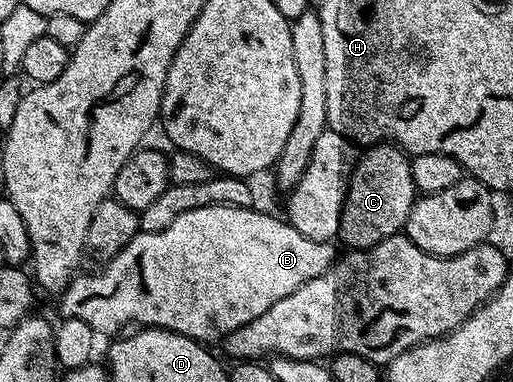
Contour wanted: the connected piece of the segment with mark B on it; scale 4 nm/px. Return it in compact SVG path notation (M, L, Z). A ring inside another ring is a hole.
M206 207L181 213L169 229L161 233L148 231L137 234L117 257L110 259L100 275L76 274L62 292L63 304L59 315L65 319L85 321L100 336L115 337L124 330L126 323L140 328L159 327L163 331L175 331L190 339L222 340L230 331L245 326L261 317L265 309L277 305L281 297L289 297L305 281L321 277L337 258L335 243L318 243L305 237L286 218L277 219L251 207Z

